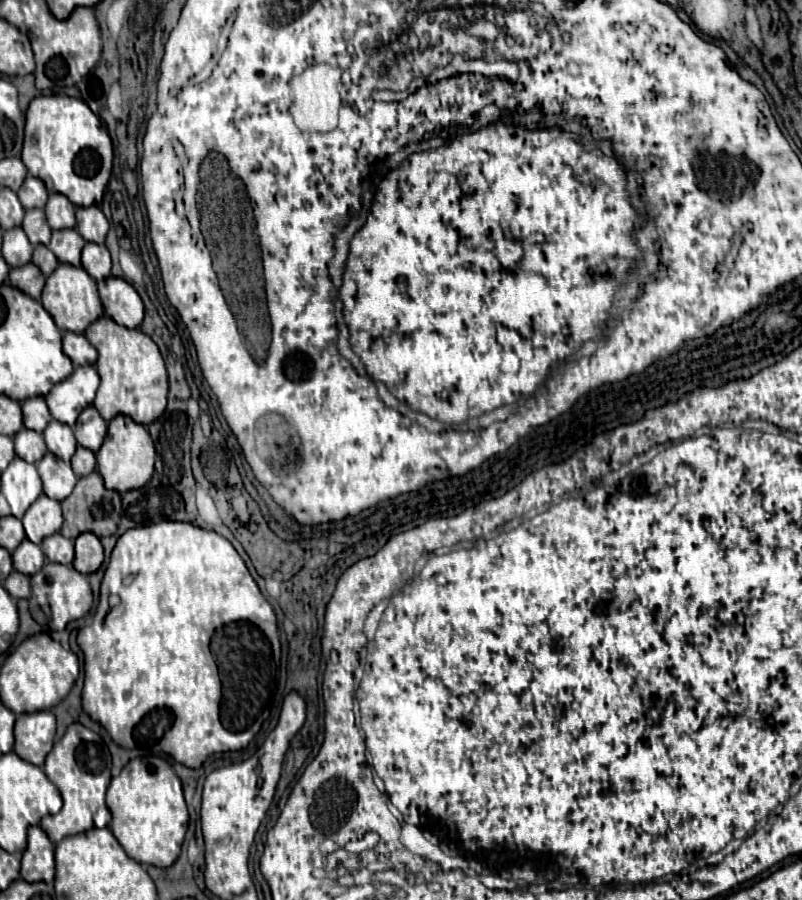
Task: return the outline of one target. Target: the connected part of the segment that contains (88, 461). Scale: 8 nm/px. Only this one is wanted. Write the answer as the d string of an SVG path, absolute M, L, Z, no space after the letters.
M77 446L77 452L75 452L71 464L73 464L73 472L75 472L79 478L91 474L91 472L95 470L95 466L97 466L97 464L95 464L95 454L93 454L91 450L85 450L83 446Z

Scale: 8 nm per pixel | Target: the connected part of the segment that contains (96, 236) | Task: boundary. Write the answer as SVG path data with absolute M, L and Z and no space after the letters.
M97 206L77 208L77 232L87 242L103 244L105 236L107 236L107 230L109 230L109 222Z

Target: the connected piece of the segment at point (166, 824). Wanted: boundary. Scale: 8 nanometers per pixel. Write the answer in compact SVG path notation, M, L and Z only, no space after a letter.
M161 756L133 758L107 788L107 806L113 816L111 832L121 842L129 858L139 864L169 868L179 852L189 824L181 780Z

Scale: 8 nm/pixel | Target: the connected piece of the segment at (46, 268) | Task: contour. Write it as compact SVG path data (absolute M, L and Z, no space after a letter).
M37 246L35 248L35 252L33 252L33 264L39 266L45 276L49 276L59 266L57 256L47 246Z

